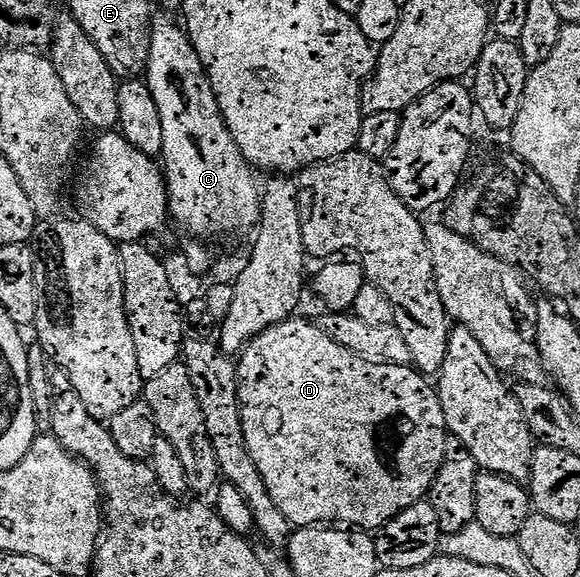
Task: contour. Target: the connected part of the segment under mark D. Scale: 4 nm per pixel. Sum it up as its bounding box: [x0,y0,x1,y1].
[236,316,448,532]

